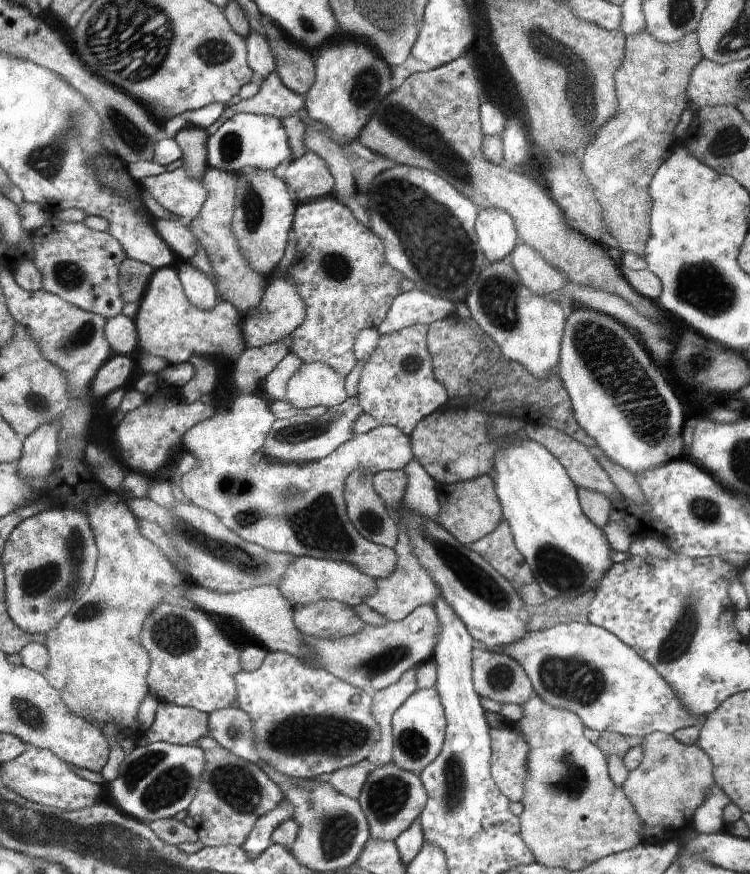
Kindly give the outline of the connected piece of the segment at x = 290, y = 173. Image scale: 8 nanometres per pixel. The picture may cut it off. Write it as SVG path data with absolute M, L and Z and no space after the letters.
M306 150L300 158L293 158L293 160L289 162L284 174L286 175L288 189L296 202L320 199L321 197L329 197L333 194L335 181L331 171L328 169L328 164L310 150Z

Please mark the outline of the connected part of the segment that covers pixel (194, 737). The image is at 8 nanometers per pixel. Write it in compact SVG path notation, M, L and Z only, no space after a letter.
M160 702L153 724L148 731L140 732L140 738L145 738L148 743L163 741L174 745L194 745L201 737L209 737L208 716L209 714L198 711L193 707Z

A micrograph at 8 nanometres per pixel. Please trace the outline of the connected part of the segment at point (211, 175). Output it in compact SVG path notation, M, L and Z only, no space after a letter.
M208 166L201 178L201 184L208 191L208 196L200 213L191 223L191 232L196 240L201 242L208 255L213 268L214 283L217 282L223 300L232 304L243 317L249 316L249 312L260 305L272 275L271 277L262 277L253 272L249 263L239 252L235 237L232 235L231 223L235 210L237 185L239 184L238 174Z

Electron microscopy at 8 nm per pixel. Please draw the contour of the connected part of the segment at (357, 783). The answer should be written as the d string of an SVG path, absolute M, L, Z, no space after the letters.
M363 763L342 768L325 778L327 784L338 793L349 798L358 799L370 772L372 772L372 767Z

